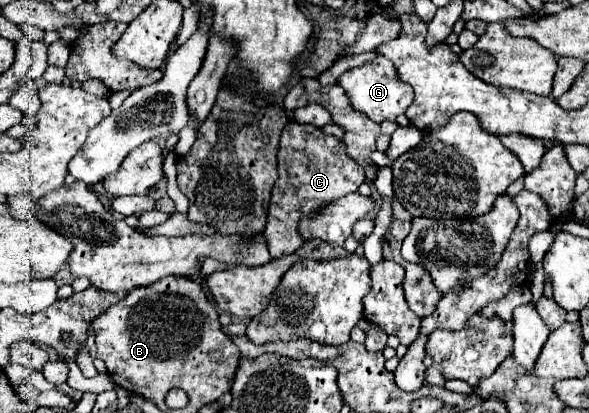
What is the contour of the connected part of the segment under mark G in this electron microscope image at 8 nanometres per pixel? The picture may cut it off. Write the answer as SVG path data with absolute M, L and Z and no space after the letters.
M376 57L376 59L368 61L368 63L364 63L362 67L348 69L346 73L342 73L336 79L336 83L346 91L352 109L364 113L374 123L382 123L384 119L394 121L398 115L404 115L404 111L408 109L408 105L414 99L412 87L402 83L396 77L396 69L394 69L394 65L386 57Z

